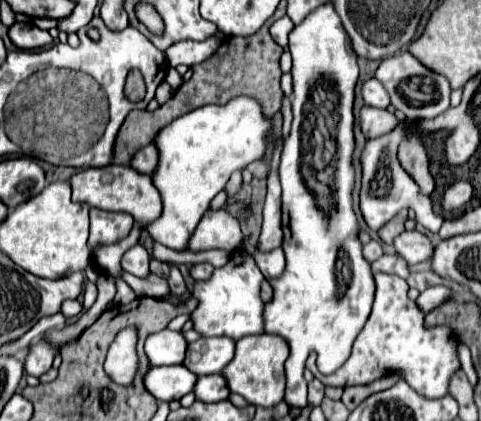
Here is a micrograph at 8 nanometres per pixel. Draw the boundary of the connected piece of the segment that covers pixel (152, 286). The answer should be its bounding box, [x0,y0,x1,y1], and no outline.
[124,273,170,299]

